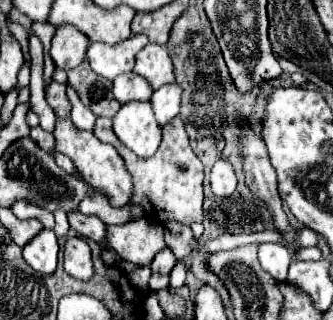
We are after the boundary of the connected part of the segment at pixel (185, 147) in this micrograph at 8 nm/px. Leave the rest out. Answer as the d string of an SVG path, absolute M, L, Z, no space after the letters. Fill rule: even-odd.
M176 116L168 126L162 130L162 144L158 146L156 154L152 158L140 160L136 154L132 154L112 132L112 120L110 118L98 118L94 124L94 136L98 140L104 140L112 144L122 160L126 162L128 172L134 178L134 204L140 204L146 212L146 218L152 222L168 222L176 220L182 224L194 224L202 222L202 162L194 154L188 142L188 134L184 130L184 122Z

